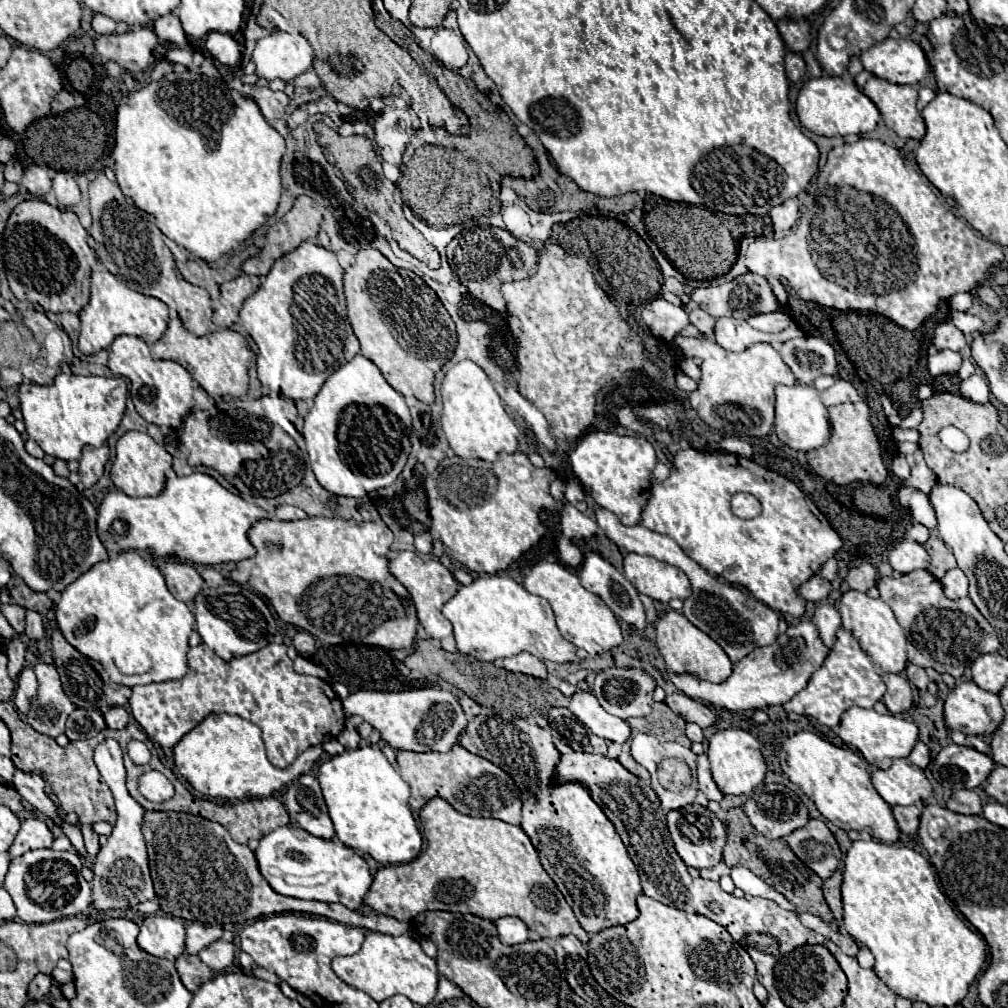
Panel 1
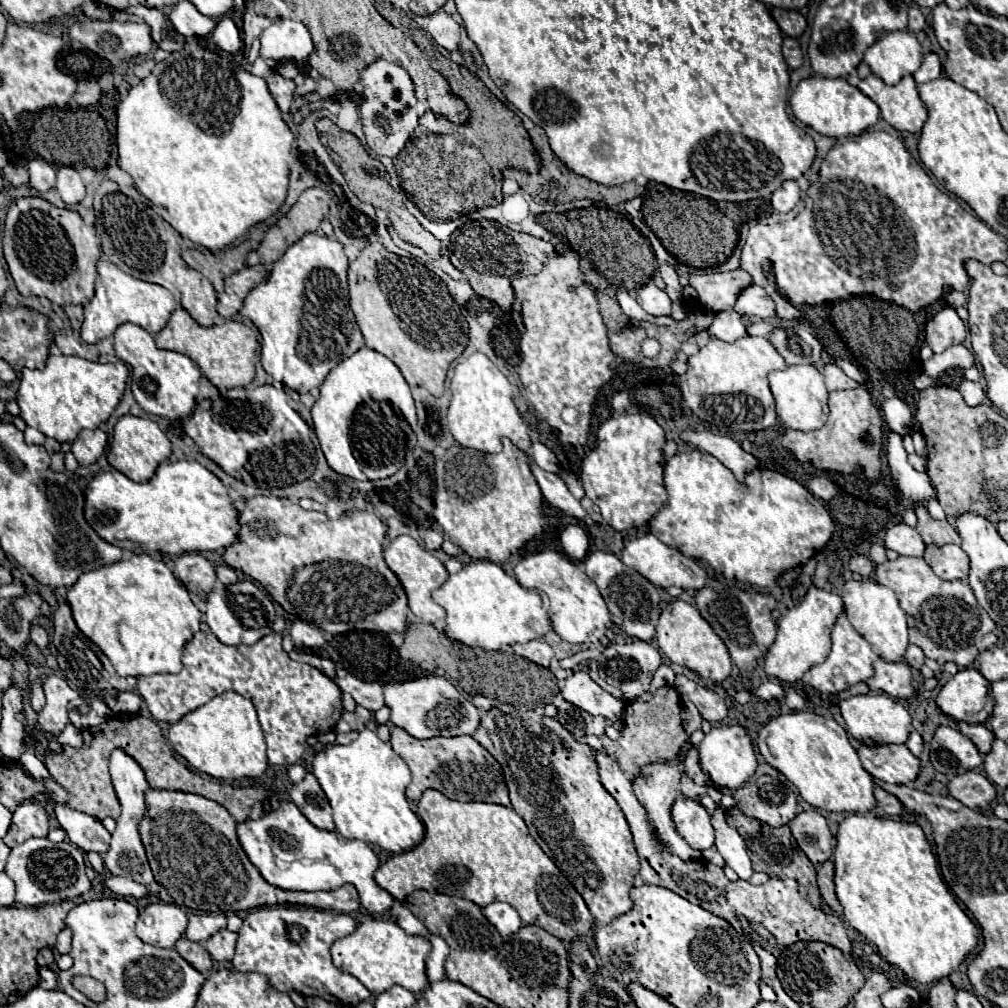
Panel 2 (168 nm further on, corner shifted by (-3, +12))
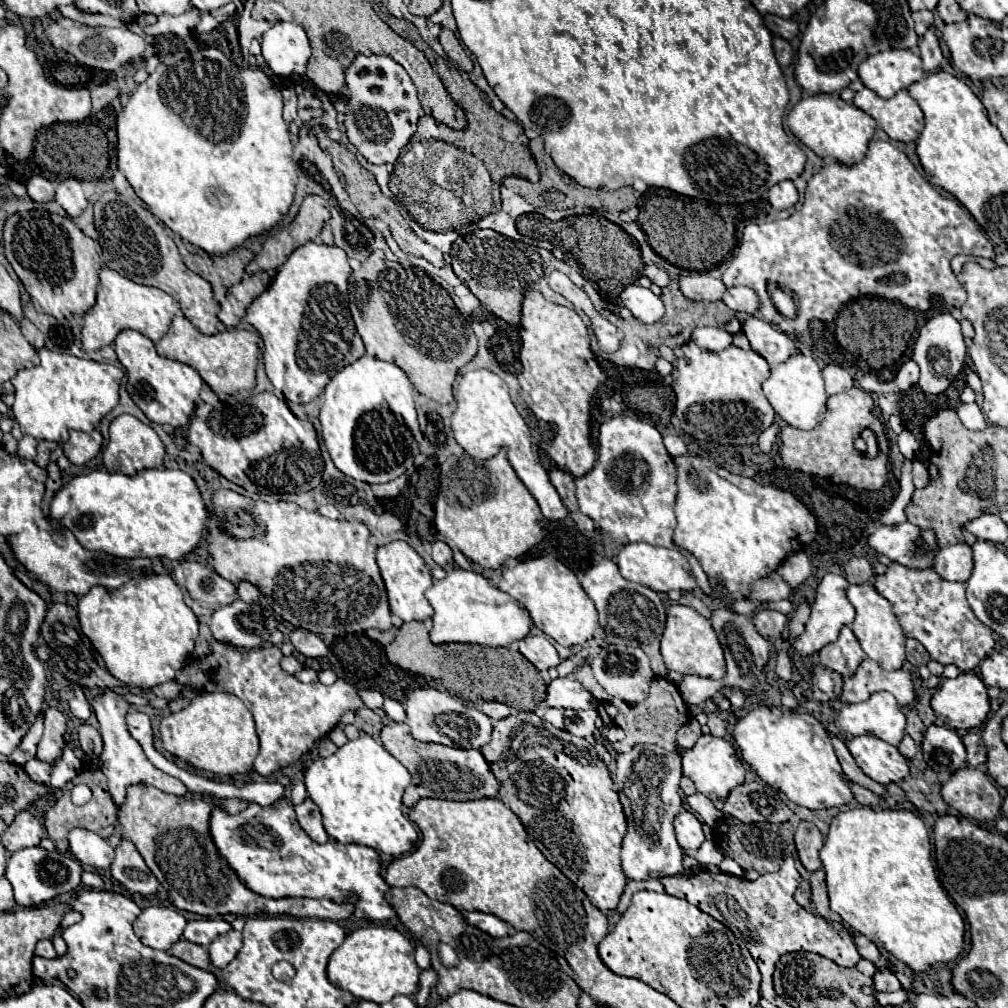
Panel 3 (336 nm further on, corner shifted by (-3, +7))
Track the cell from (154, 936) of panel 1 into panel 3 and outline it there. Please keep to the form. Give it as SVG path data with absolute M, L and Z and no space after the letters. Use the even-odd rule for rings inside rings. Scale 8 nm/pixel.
M153 905L141 911L133 924L133 931L143 945L169 951L169 947L181 939L185 925L185 917L177 913L175 907Z

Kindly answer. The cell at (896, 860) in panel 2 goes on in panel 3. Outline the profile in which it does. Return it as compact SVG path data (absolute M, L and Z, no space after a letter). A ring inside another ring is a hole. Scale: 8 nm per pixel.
M857 807L857 809L849 809L849 811L841 811L839 815L833 817L829 833L825 837L825 845L821 849L821 863L823 863L823 871L825 871L825 881L827 881L827 891L829 891L829 901L831 901L831 909L835 913L841 915L841 919L855 927L857 931L861 931L863 935L867 935L877 947L883 947L887 953L891 953L895 959L907 963L913 971L925 971L929 965L933 963L947 963L951 959L957 959L957 955L963 951L963 933L965 933L965 921L959 915L957 907L953 905L953 901L947 897L947 893L943 891L937 875L935 875L935 867L931 863L931 841L929 841L929 833L927 827L923 825L923 821L905 809L871 809L871 807Z

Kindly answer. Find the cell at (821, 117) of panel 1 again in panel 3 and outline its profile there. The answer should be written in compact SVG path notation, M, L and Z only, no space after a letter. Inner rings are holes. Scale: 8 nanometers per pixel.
M827 93L819 95L805 95L787 115L787 127L791 133L807 145L819 157L831 157L841 165L855 165L859 163L865 153L869 139L875 133L875 119L865 115L865 111L857 109L855 105L845 103L841 97L833 97Z

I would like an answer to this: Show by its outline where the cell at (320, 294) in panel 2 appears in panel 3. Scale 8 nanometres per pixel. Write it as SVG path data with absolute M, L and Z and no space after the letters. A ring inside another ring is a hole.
M307 243L289 255L289 259L279 267L271 287L251 303L245 315L245 319L259 331L265 343L263 361L267 377L271 379L273 387L281 391L287 399L297 397L299 403L287 400L286 403L295 416L298 411L301 416L302 411L306 412L307 418L313 423L318 433L324 463L325 457L331 457L323 444L319 421L320 407L315 407L315 402L337 371L365 355L365 345L349 313L349 273L351 267L343 249Z

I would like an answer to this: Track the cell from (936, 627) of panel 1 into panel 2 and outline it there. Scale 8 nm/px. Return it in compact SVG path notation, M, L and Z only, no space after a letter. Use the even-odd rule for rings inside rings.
M899 556L895 562L885 562L875 568L875 580L887 588L891 588L897 598L901 608L907 614L907 624L909 624L909 644L919 646L927 658L945 664L945 662L955 662L959 668L965 668L973 664L977 654L985 648L991 648L997 642L997 626L989 618L989 614L979 606L971 586L965 580L941 580L935 576L931 566L923 558L905 558Z

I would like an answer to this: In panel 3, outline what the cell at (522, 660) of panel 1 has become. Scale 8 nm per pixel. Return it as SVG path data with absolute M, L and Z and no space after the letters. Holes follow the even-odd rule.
M525 637L519 643L519 651L539 669L547 671L549 667L557 667L561 663L553 643L547 637Z

